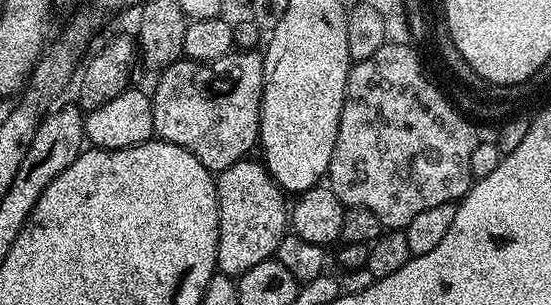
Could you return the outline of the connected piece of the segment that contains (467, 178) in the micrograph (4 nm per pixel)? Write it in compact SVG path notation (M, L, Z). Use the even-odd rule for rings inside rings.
M386 41L384 46L379 48L379 52L375 52L367 60L362 62L353 62L349 71L349 79L347 80L347 88L345 89L345 103L343 104L343 112L339 120L339 132L335 140L335 148L331 152L331 164L329 165L329 173L327 175L327 185L329 189L335 192L335 196L339 196L339 200L347 208L351 206L362 206L367 208L367 212L375 212L375 216L381 222L382 227L390 230L404 230L407 224L411 224L411 220L415 220L415 216L419 216L419 212L427 212L427 208L435 208L439 204L447 204L448 202L457 204L464 198L469 187L473 185L475 179L471 172L471 152L475 152L479 141L477 130L473 127L470 119L464 121L452 114L444 104L439 102L436 90L429 86L429 82L422 78L422 74L418 69L418 51L412 50L412 45L397 44Z

